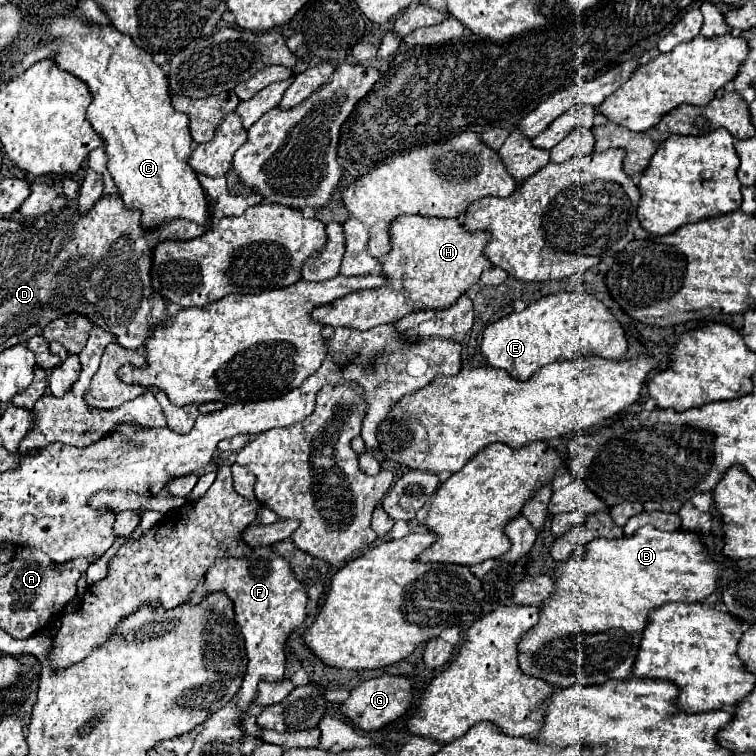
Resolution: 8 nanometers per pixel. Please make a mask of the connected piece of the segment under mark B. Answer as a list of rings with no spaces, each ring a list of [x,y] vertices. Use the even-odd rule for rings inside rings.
[[[642,526],[634,536],[622,536],[618,540],[594,540],[594,542],[588,542],[582,548],[576,548],[576,552],[570,556],[570,560],[566,560],[562,564],[562,570],[554,572],[554,584],[556,584],[556,590],[554,594],[550,594],[550,598],[542,604],[540,608],[540,620],[534,628],[528,630],[528,634],[522,636],[520,644],[518,644],[518,666],[524,674],[528,676],[534,676],[534,678],[540,678],[544,680],[546,684],[554,686],[554,688],[566,688],[566,686],[572,686],[572,684],[582,684],[582,686],[590,686],[590,684],[602,684],[606,680],[626,680],[632,672],[632,664],[636,660],[636,654],[638,654],[638,644],[640,644],[640,638],[642,638],[642,632],[646,628],[646,622],[648,622],[648,612],[652,608],[658,608],[666,602],[702,602],[706,596],[710,596],[714,590],[716,590],[716,584],[718,584],[718,574],[722,572],[722,566],[718,562],[714,562],[714,558],[710,556],[708,548],[704,546],[704,542],[700,540],[698,534],[694,532],[682,532],[682,530],[676,530],[676,532],[660,532],[656,530],[654,526]]]

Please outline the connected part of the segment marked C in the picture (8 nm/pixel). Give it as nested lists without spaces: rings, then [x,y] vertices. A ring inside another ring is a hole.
[[[54,16],[50,20],[44,20],[44,30],[50,42],[60,44],[52,54],[54,64],[60,66],[60,70],[74,74],[88,86],[92,94],[92,104],[86,110],[86,120],[104,140],[104,148],[108,154],[106,166],[116,182],[124,204],[128,208],[142,210],[144,228],[174,218],[186,218],[196,224],[206,224],[210,210],[208,198],[196,178],[196,172],[188,164],[192,152],[188,120],[186,114],[176,112],[170,104],[168,80],[164,70],[154,64],[152,56],[138,48],[128,34],[118,32],[110,24],[88,24],[78,16]]]

